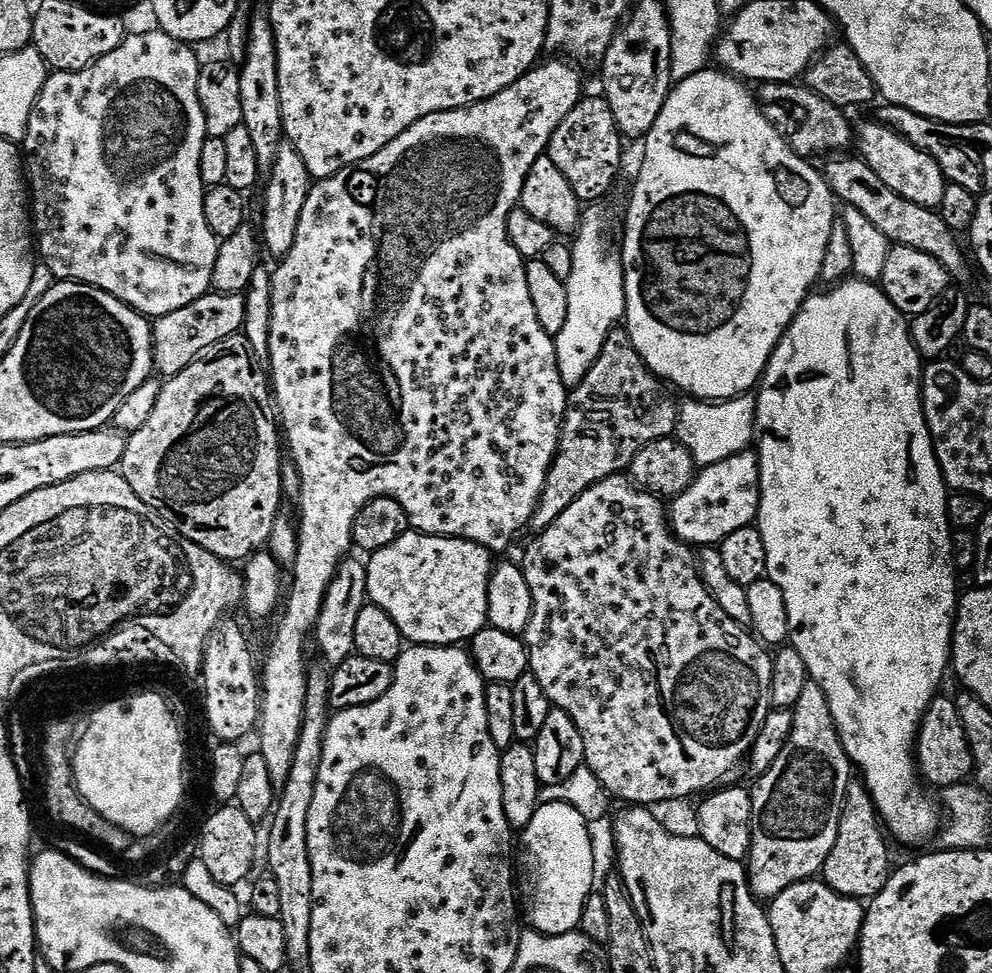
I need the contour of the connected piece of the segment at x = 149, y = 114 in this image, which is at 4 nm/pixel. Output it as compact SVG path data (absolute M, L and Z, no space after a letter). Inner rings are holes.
M159 30L136 32L133 36L132 33L125 35L118 50L112 50L110 54L98 58L98 62L94 62L86 70L53 71L44 83L40 97L36 99L22 141L22 155L26 161L26 183L30 189L34 240L38 245L38 256L43 267L50 269L57 281L73 280L79 284L89 284L106 290L106 294L118 298L141 316L149 318L165 316L179 305L189 304L199 296L208 295L212 288L214 264L218 262L218 250L222 243L214 234L214 230L210 230L210 222L206 222L204 213L203 201L206 189L202 182L202 146L210 137L206 130L206 114L198 98L198 78L202 60L196 57L196 52L197 49L193 45L185 44L183 40L165 32ZM151 200L156 204L164 204L164 212L148 208Z

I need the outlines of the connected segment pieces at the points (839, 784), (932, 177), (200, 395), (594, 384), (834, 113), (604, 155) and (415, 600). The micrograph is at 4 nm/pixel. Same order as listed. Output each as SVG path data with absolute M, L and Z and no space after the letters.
M808 683L791 713L794 726L788 745L782 754L778 754L778 762L774 762L768 773L755 781L756 788L751 789L752 848L746 859L746 871L753 896L764 902L771 902L778 894L782 894L782 890L823 873L826 858L830 858L830 850L834 850L834 841L838 839L838 822L842 822L846 790L854 779L854 765L842 746L830 712L830 702L826 702L822 686Z
M879 122L864 124L861 128L859 125L858 148L859 144L859 159L865 160L870 170L874 170L874 174L878 174L878 178L882 178L882 182L894 190L894 194L902 194L902 198L918 202L918 206L939 209L946 181L943 170L928 152L918 150L918 146L906 142L906 138L899 136L893 128Z
M237 334L218 342L213 346L211 355L207 358L194 361L190 366L186 366L186 370L179 372L177 376L167 377L163 381L160 397L154 406L154 414L150 414L146 426L142 426L137 432L131 433L127 437L127 441L128 445L122 461L122 475L126 478L126 482L130 482L134 494L138 494L138 498L142 498L146 502L146 506L153 508L169 526L177 528L183 539L202 546L202 550L210 550L210 554L229 562L247 561L249 557L260 552L269 543L275 519L282 512L282 506L280 506L280 504L282 505L282 493L284 491L282 474L280 473L282 467L282 459L280 460L282 428L278 423L269 369L262 359L262 353L254 350L254 346L244 335Z
M613 330L602 346L602 354L594 366L590 366L586 378L582 378L580 385L568 393L568 413L564 415L564 425L560 431L560 450L548 472L536 513L532 515L531 531L534 530L536 534L544 532L551 524L558 522L566 510L570 510L570 506L583 492L606 478L631 469L638 450L650 446L650 442L669 439L675 433L676 422L680 419L678 400L671 394L669 385L646 366L627 331Z
M803 83L766 84L759 89L758 101L760 108L778 134L799 156L815 158L823 152L840 154L851 149L854 144L854 124L847 120L845 109L826 102L814 90L810 90Z
M600 94L589 96L583 97L564 118L546 151L558 170L566 175L575 196L584 204L603 201L611 190L620 170L624 143L608 100Z
M409 530L402 538L398 538L398 542L371 553L366 567L371 603L377 604L379 608L386 610L386 614L390 614L390 618L394 618L398 630L409 645L460 646L472 641L478 630L489 627L488 587L494 556L480 544L445 536L427 536Z

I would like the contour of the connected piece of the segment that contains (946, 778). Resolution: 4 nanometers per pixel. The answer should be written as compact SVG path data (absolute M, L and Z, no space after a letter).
M938 694L930 702L924 719L920 721L920 731L916 733L916 751L914 753L918 772L941 790L953 788L955 784L963 784L973 775L974 754L970 750L970 742L966 738L966 726L962 726L962 718L956 709L955 699L950 695Z

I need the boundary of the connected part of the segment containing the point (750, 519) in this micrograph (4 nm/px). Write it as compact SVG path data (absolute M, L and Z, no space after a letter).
M745 450L738 456L731 456L722 462L703 465L697 471L692 484L682 495L670 504L670 527L679 540L689 546L718 546L734 530L751 528L756 523L760 509L760 458L755 451Z

